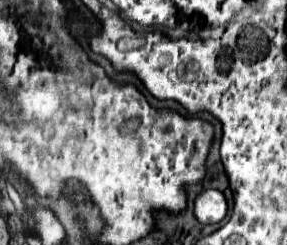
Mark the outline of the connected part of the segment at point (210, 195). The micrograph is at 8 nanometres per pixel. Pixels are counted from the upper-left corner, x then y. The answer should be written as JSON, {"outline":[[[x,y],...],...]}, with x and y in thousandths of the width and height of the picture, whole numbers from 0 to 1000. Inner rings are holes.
{"outline":[[[714,771],[679,804],[672,878],[693,910],[763,910],[791,869],[791,829],[770,780]]]}

